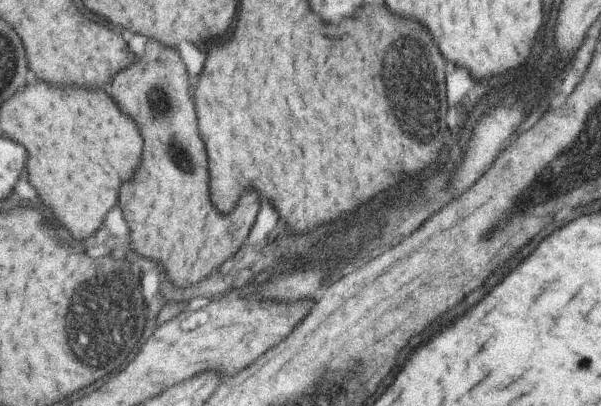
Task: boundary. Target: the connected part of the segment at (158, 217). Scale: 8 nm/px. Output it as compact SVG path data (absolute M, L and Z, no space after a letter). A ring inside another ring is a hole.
M152 41L146 45L146 55L132 69L120 71L112 83L114 101L142 125L142 137L146 137L146 157L142 157L136 181L132 179L122 189L120 201L124 219L132 231L134 253L157 261L168 281L182 289L196 286L229 257L242 252L260 209L258 195L246 191L238 207L224 216L210 203L206 171L198 171L194 165L184 169L182 163L186 157L188 161L208 161L196 127L198 111L192 85L194 81L190 81L182 57ZM176 147L184 157L182 153L176 155Z

